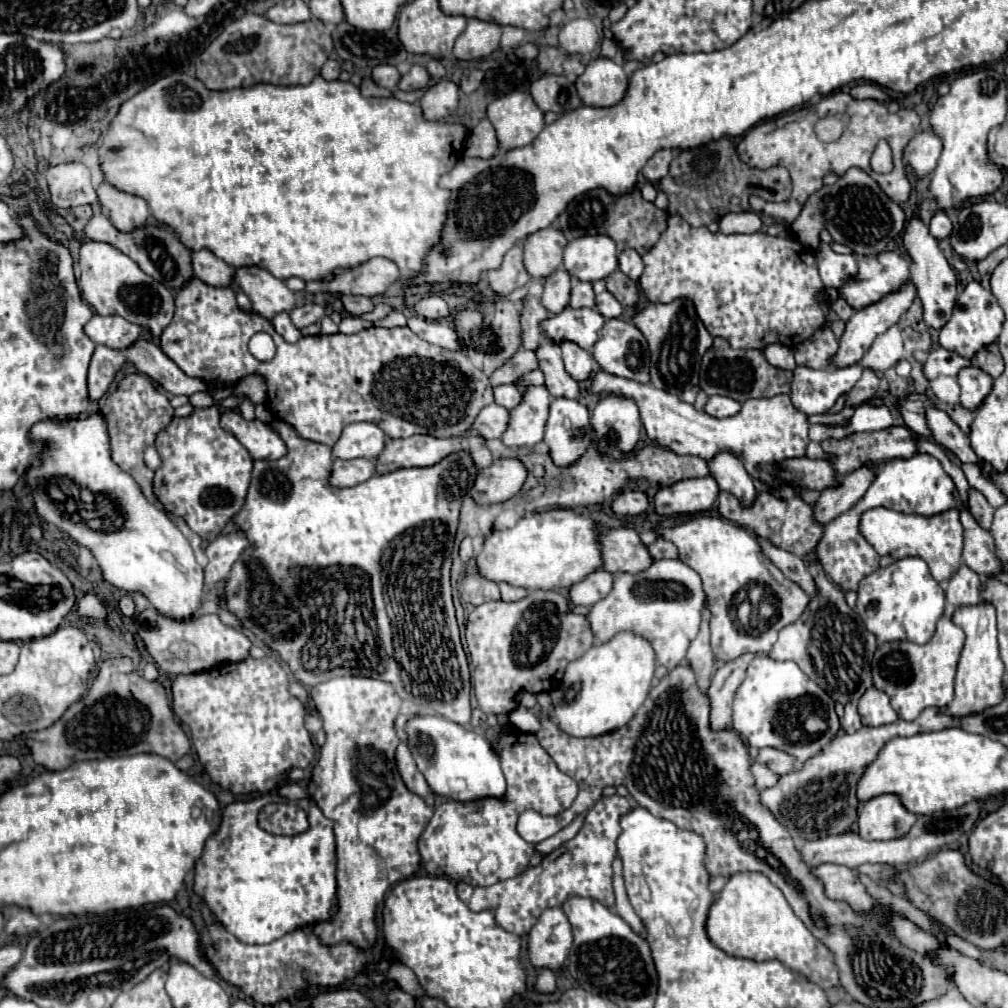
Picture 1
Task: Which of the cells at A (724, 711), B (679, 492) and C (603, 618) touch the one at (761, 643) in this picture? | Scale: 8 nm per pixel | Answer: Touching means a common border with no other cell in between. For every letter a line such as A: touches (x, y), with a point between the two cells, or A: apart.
A: touches (738, 656)
B: touches (699, 513)
C: touches (697, 573)

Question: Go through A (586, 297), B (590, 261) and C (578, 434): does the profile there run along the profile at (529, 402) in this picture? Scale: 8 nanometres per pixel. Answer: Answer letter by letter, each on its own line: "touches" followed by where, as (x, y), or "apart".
A: apart
B: apart
C: touches (546, 419)

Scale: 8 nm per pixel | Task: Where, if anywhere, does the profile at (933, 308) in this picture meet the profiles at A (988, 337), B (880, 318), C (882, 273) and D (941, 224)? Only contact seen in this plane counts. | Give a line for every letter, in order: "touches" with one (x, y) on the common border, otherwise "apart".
A: touches (952, 310)
B: touches (914, 288)
C: touches (909, 269)
D: touches (932, 234)

